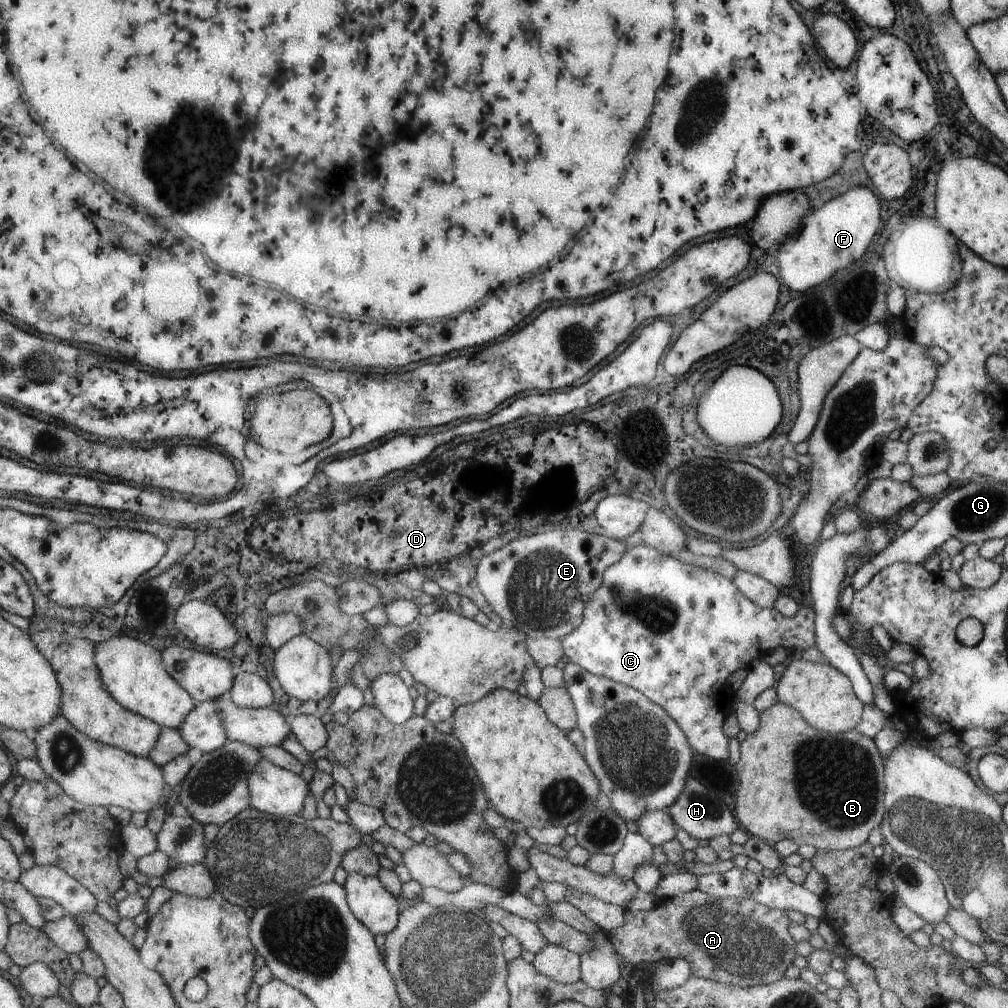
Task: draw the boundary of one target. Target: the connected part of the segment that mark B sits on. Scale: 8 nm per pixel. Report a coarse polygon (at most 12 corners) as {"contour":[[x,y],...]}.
{"contour":[[781,702],[739,745],[734,818],[768,845],[848,850],[884,814],[854,729]]}

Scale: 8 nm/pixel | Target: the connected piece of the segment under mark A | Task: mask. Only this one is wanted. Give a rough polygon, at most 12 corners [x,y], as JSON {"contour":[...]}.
{"contour":[[694,889],[625,910],[623,964],[750,988],[796,955],[786,912]]}

